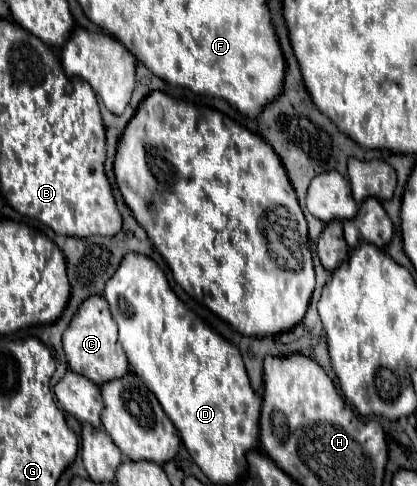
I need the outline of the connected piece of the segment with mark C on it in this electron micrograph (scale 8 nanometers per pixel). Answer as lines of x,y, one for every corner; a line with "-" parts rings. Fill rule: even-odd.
90,296
82,302
82,306
74,314
70,326
64,330
62,344
64,344
64,352
66,352
70,370
90,378
98,386
108,380
122,378
128,370
126,354
124,354
122,346
118,344
118,326
110,316
108,302
104,300
104,296

